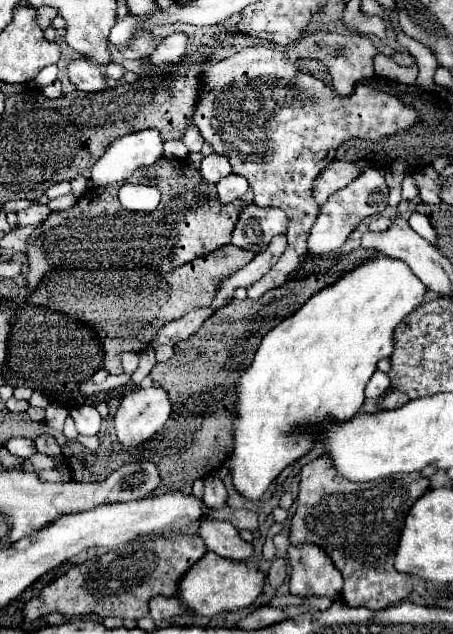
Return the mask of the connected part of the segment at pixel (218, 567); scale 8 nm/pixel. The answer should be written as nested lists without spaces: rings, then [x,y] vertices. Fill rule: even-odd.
[[[206,552],[194,566],[190,566],[178,580],[176,598],[186,604],[188,612],[196,616],[216,616],[220,612],[232,612],[244,608],[256,600],[262,592],[264,574],[252,562],[234,562],[214,552]]]

